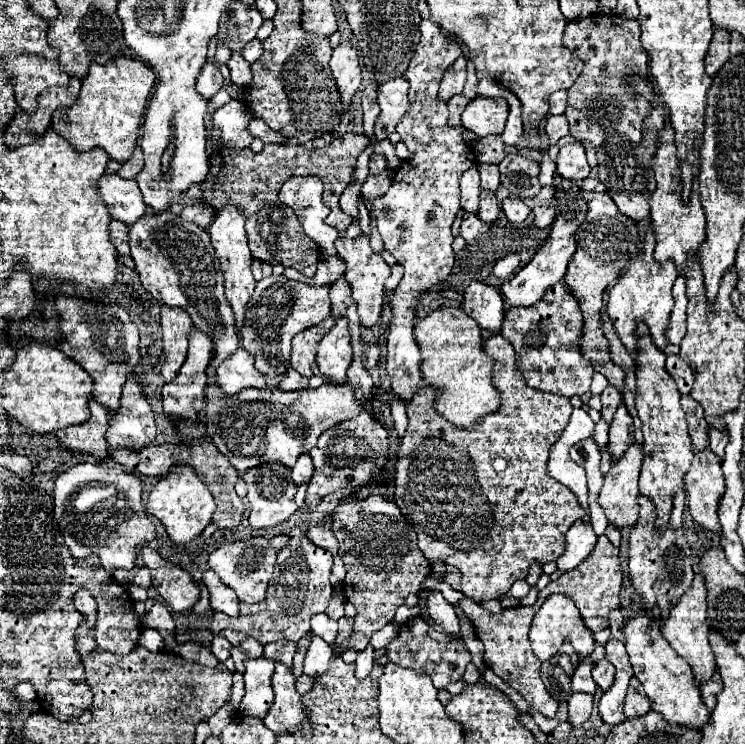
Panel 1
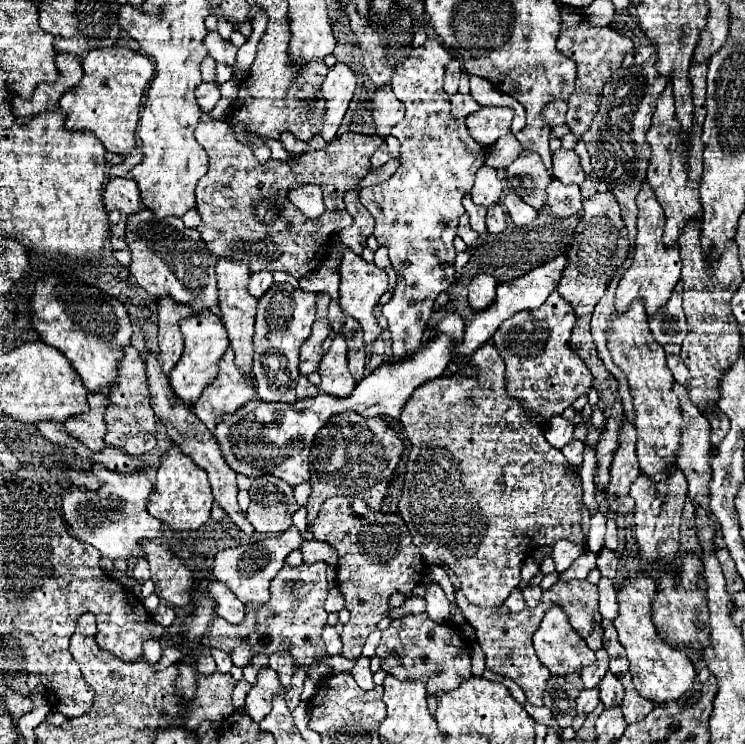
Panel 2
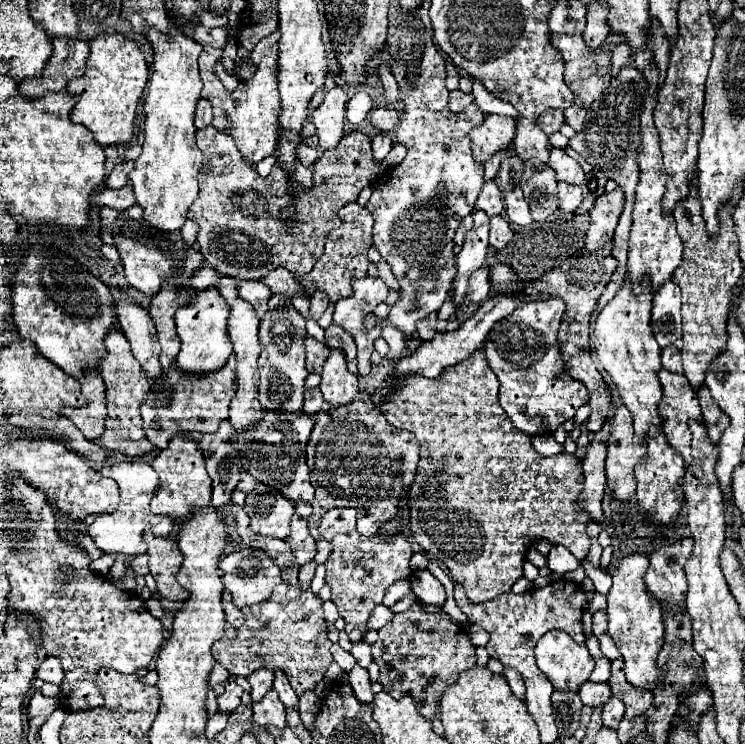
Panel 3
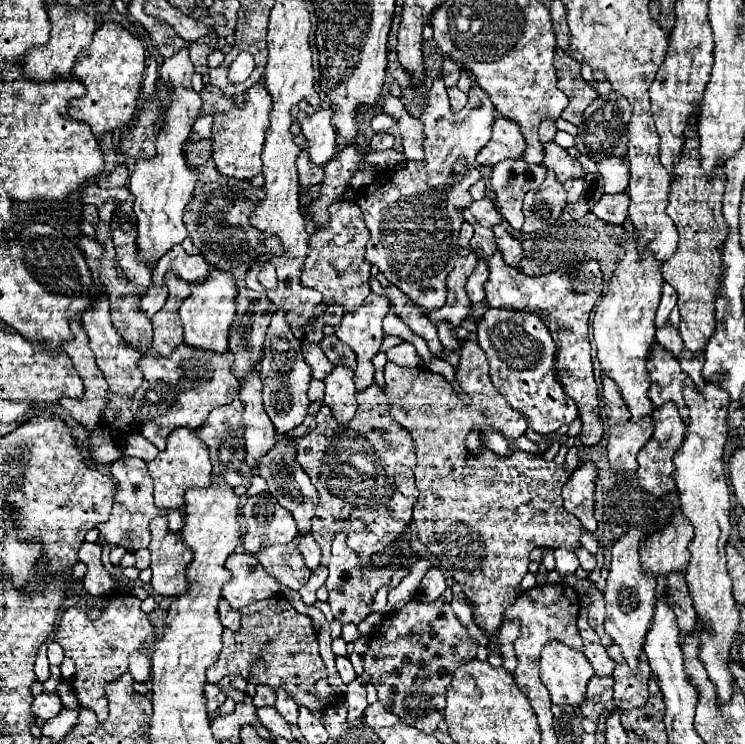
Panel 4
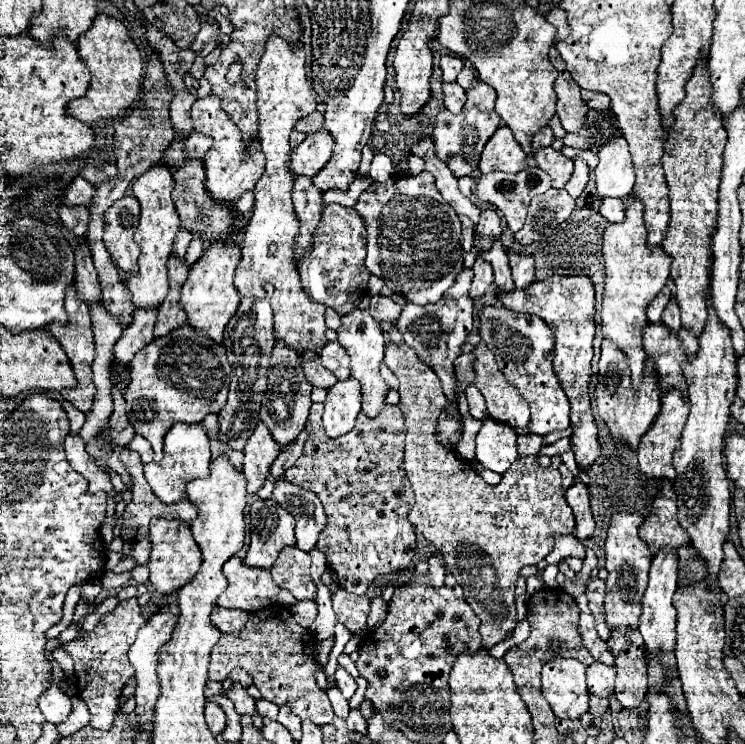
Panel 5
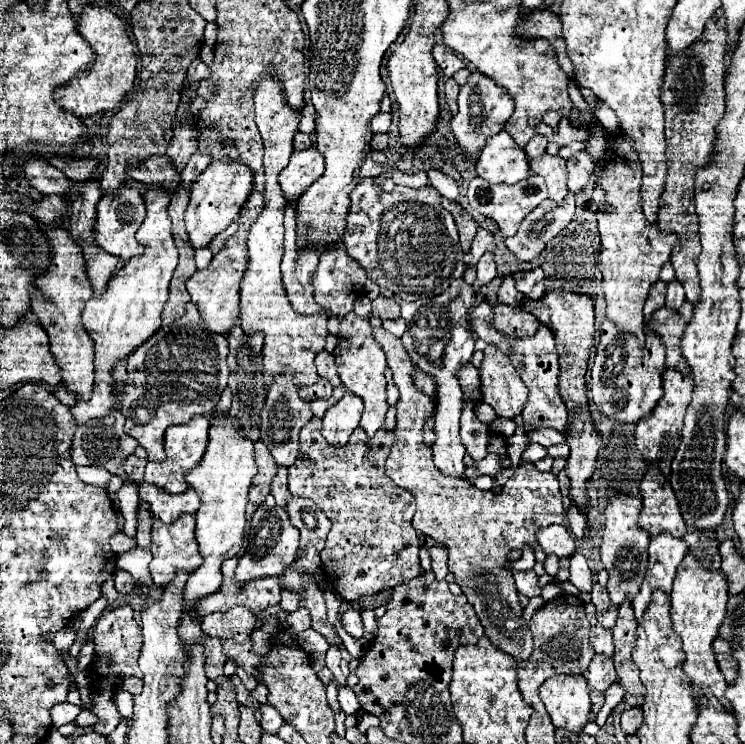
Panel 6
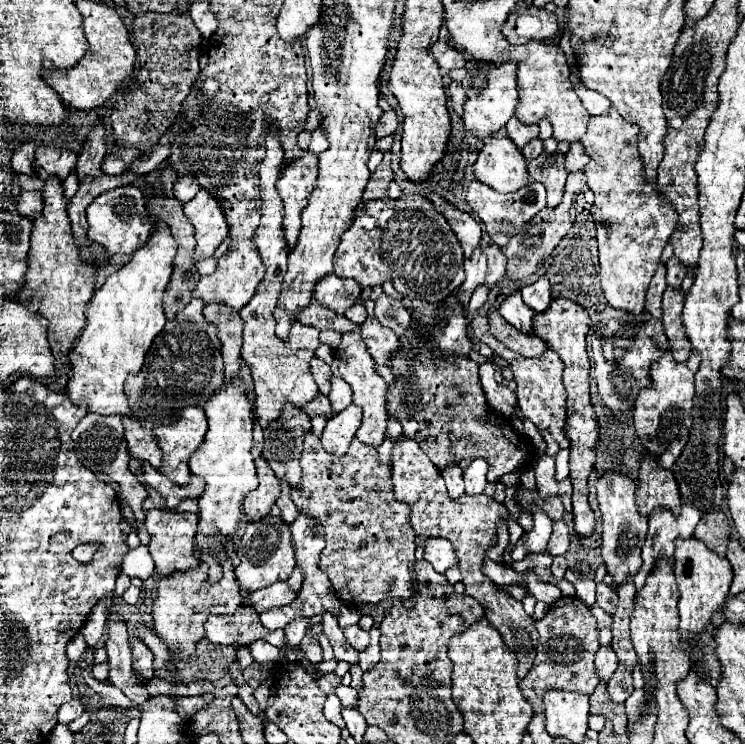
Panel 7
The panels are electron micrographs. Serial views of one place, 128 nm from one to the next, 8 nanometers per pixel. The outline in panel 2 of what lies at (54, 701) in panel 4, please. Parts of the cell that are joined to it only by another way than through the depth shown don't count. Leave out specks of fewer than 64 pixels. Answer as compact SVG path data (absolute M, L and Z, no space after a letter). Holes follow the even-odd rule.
M8 690L4 700L6 700L6 704L8 704L8 710L12 712L12 718L14 718L14 720L18 720L20 716L24 716L24 714L32 712L32 708L34 708L34 702L32 702L32 698L20 696L20 694L16 694L14 690Z

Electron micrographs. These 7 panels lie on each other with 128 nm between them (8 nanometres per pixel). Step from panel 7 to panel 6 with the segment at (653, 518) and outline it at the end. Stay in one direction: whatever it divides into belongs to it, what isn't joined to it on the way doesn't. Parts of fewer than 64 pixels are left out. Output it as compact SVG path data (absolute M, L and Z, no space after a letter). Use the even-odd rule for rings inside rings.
M668 532L650 536L648 570L642 580L640 592L632 600L638 620L644 614L644 610L648 608L648 602L650 602L654 590L664 590L666 594L670 594L672 580L676 576L676 568L682 562L686 552L688 552L688 546L682 538L674 538Z

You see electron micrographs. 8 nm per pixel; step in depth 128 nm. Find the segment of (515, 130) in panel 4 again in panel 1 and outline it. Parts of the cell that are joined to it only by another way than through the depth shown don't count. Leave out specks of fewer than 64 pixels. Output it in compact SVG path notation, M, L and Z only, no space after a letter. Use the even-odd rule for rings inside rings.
M476 98L462 112L462 126L478 138L502 134L508 118L508 104L504 98Z

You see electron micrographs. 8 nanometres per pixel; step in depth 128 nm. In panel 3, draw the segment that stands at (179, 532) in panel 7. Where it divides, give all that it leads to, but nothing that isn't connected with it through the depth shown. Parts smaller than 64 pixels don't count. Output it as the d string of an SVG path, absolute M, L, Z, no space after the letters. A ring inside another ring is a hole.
M152 530L146 532L146 542L148 542L148 556L150 556L148 568L156 580L156 590L166 600L184 602L188 598L188 592L176 580L176 574L184 560L178 542L174 538L154 536Z

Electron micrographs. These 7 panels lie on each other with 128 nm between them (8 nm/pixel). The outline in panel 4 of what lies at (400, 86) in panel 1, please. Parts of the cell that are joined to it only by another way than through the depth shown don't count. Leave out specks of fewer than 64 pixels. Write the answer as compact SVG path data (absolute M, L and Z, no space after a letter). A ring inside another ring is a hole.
M376 114L372 118L372 130L374 132L386 132L386 130L390 130L392 124L394 124L394 120L388 114Z

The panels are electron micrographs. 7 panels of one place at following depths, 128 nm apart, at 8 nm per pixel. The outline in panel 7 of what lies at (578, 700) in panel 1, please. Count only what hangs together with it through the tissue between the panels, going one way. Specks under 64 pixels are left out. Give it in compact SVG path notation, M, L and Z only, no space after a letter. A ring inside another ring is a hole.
M600 646L600 650L596 652L596 668L598 668L600 678L604 682L610 680L610 676L616 670L616 666L618 666L618 658L616 658L614 650L610 646Z

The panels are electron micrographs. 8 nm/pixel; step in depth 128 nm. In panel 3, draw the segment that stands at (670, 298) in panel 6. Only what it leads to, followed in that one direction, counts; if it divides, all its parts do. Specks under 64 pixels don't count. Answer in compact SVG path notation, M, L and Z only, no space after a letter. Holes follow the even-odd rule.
M670 344L662 348L662 366L674 374L682 374L682 358L680 358L680 350Z

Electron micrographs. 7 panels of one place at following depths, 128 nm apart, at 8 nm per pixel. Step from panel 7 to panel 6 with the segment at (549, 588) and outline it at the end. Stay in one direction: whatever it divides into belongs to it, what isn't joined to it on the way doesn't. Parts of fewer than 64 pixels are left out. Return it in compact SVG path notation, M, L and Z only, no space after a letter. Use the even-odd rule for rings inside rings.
M528 570L528 572L512 572L514 576L514 582L516 582L516 588L520 594L532 598L532 596L540 596L542 592L542 586L538 584L538 574L534 570Z

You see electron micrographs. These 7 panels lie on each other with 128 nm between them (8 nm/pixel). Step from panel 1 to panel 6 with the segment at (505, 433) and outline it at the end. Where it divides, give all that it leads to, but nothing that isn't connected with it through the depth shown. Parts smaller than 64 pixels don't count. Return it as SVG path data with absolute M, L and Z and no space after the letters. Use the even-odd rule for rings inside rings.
M372 328L374 340L386 354L386 364L394 372L394 382L400 390L396 436L386 460L386 474L398 486L410 492L416 500L414 528L436 542L442 542L448 552L448 568L456 576L468 602L476 608L486 636L504 652L524 662L532 656L532 634L522 618L518 590L512 584L512 570L504 568L508 554L522 544L536 544L536 530L550 524L566 524L566 510L562 508L562 494L558 478L552 472L540 472L532 462L516 468L514 476L504 484L502 492L478 490L464 484L464 478L448 478L434 468L432 450L422 442L424 420L434 412L434 400L412 384L412 362L402 340L384 328ZM486 346L484 362L480 366L482 402L490 404L500 418L514 418L522 412L528 392L508 356L496 348Z

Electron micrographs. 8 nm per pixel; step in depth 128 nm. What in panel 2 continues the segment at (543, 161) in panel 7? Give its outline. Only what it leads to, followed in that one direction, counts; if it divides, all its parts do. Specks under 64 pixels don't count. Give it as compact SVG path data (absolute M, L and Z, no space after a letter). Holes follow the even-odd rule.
M560 148L554 152L552 156L552 170L554 170L554 178L560 180L562 184L582 184L586 180L586 174L580 168L580 160L572 150Z

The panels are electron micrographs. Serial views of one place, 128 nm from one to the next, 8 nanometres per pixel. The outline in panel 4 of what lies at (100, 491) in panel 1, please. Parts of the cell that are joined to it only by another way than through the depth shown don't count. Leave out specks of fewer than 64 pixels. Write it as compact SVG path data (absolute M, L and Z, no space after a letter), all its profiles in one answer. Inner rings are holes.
M122 456L120 460L116 460L112 464L112 476L118 480L118 492L116 492L116 498L114 498L114 510L112 510L110 520L98 526L102 542L106 542L110 546L120 544L128 552L148 548L148 544L150 544L148 524L156 516L166 516L168 522L170 522L170 528L176 530L176 532L184 528L184 512L182 510L160 510L160 508L156 508L154 498L152 498L152 484L150 484L146 462L142 462L140 458Z

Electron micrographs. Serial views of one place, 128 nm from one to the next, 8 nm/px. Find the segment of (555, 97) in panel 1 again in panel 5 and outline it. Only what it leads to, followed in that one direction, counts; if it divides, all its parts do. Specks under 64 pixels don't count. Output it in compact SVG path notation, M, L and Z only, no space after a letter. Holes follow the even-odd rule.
M546 126L542 130L538 130L532 138L532 150L538 150L538 148L544 148L544 146L550 146L554 142L554 134L552 130Z

